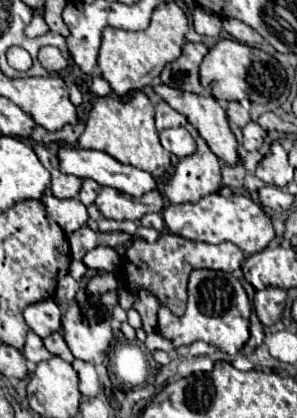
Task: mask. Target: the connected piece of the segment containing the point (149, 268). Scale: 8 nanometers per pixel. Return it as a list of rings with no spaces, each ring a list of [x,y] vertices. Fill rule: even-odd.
[[[161,233],[155,243],[147,243],[139,237],[133,239],[131,247],[123,255],[123,265],[121,265],[121,275],[123,283],[131,293],[137,293],[141,289],[149,291],[159,299],[163,307],[167,307],[173,315],[181,317],[185,313],[185,303],[187,303],[187,279],[189,273],[195,269],[215,269],[215,271],[227,271],[233,273],[235,269],[241,267],[243,263],[243,253],[237,245],[233,243],[219,243],[219,245],[209,245],[203,241],[189,241],[173,233]]]

